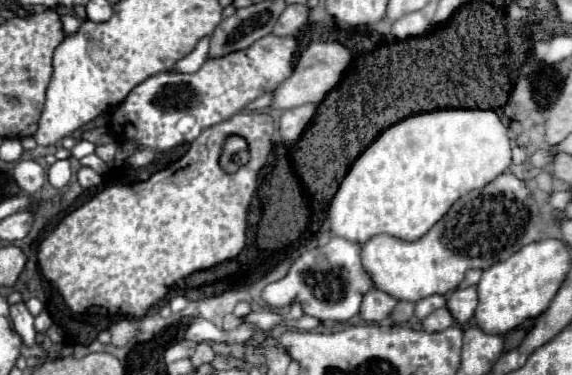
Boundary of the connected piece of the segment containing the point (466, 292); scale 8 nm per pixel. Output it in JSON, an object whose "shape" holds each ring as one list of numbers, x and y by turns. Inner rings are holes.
{"shape":[[468,286,468,288,456,288,452,292,452,296,448,298,448,308,452,312,452,316,464,324,474,316,478,304,478,294,476,294,476,286]]}

